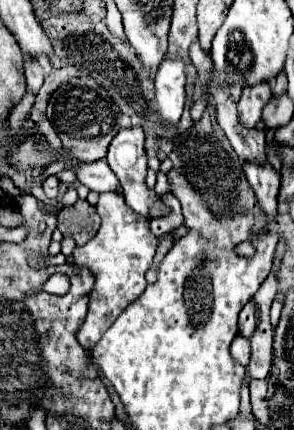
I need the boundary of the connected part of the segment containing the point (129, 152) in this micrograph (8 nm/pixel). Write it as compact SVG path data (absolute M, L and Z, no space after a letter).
M131 127L131 129L121 129L117 133L117 137L111 141L109 145L109 151L107 151L107 163L111 167L111 171L117 175L117 179L121 181L121 187L123 187L123 195L125 195L125 201L127 205L143 215L143 217L149 217L149 211L155 203L159 203L161 207L163 201L155 195L153 189L149 189L145 185L145 175L147 175L147 155L145 155L145 135L143 135L143 129L139 127Z

